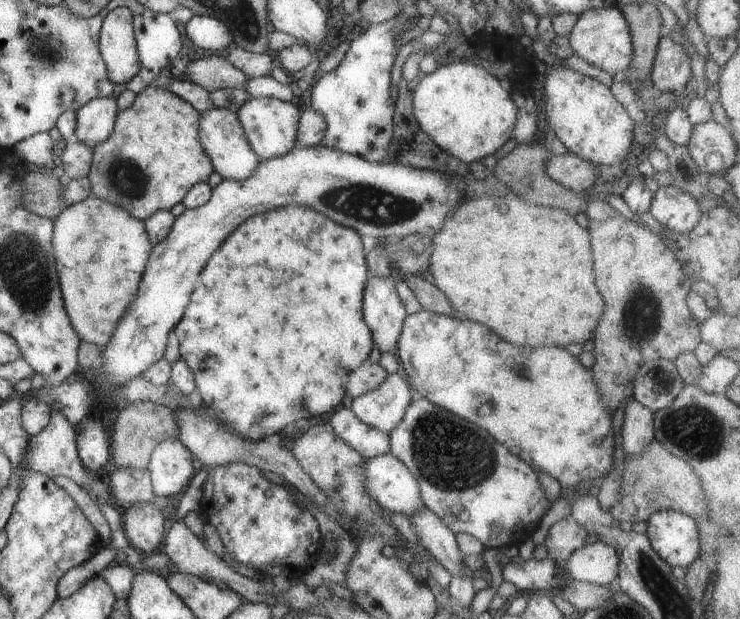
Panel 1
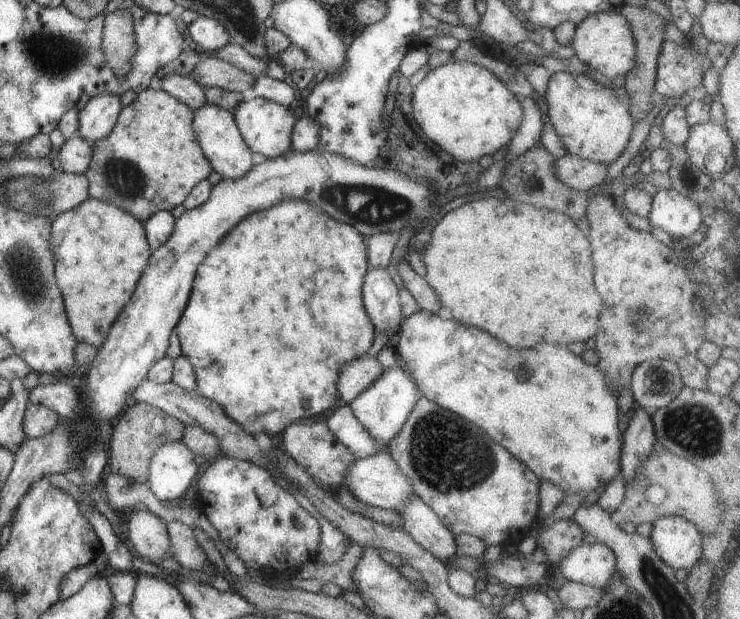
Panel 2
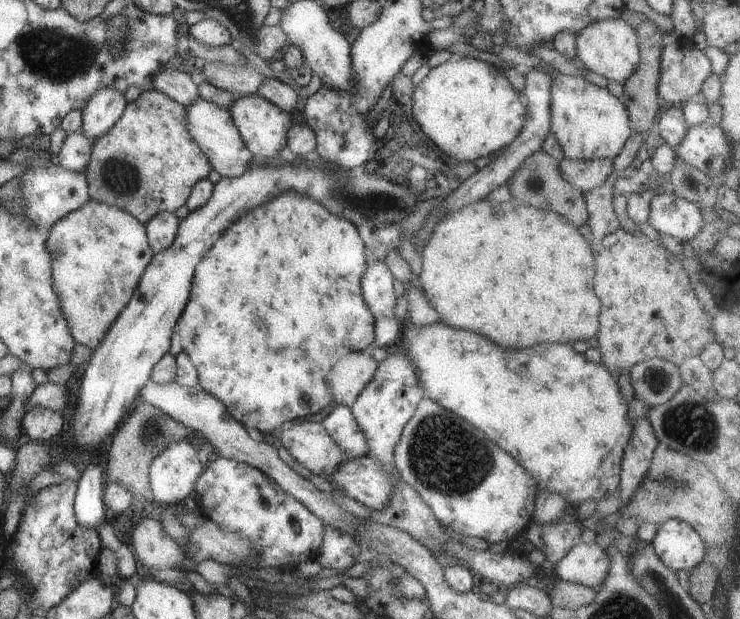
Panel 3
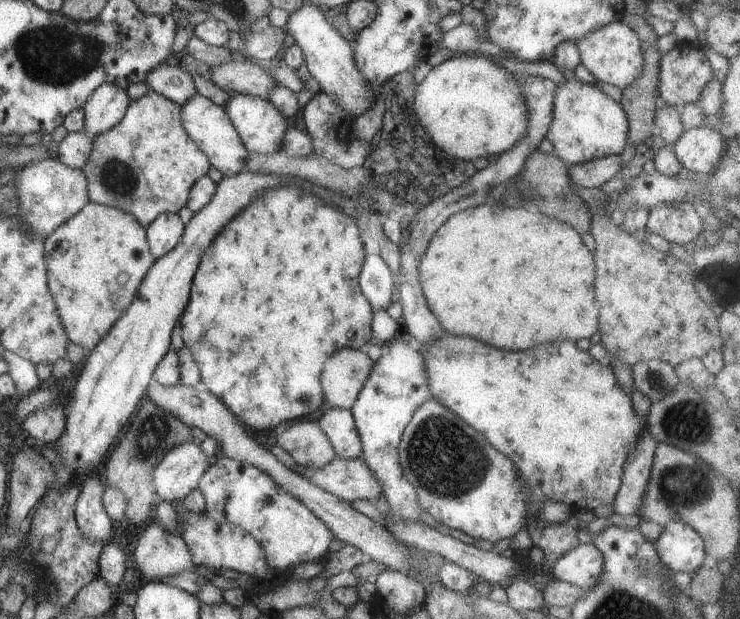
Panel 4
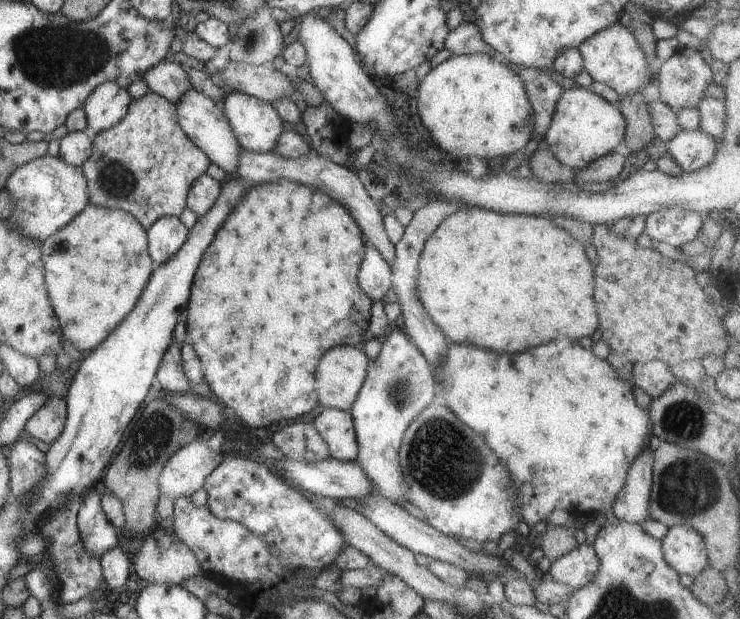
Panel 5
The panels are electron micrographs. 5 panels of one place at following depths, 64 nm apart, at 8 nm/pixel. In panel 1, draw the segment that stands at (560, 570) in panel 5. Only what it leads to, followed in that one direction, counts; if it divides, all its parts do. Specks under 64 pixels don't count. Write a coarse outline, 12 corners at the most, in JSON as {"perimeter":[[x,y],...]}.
{"perimeter":[[606,542],[586,544],[563,568],[567,580],[613,586],[619,556]]}

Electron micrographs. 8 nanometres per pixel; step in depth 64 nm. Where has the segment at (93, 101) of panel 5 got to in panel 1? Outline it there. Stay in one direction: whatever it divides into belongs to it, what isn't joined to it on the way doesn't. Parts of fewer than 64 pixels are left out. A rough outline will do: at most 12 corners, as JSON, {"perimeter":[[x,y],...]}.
{"perimeter":[[116,98],[92,99],[75,113],[73,139],[93,147],[110,138]]}

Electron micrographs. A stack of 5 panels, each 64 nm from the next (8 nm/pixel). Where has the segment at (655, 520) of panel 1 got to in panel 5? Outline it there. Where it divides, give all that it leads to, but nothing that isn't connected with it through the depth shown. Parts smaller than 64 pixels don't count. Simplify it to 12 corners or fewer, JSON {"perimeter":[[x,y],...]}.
{"perimeter":[[670,526],[664,560],[695,577],[710,565],[704,538],[690,526]]}

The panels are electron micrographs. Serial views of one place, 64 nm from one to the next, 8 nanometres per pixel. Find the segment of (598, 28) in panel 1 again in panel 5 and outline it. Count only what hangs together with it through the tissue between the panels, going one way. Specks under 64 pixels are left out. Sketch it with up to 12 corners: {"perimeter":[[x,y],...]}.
{"perimeter":[[620,21],[578,46],[584,70],[620,98],[657,76]]}

